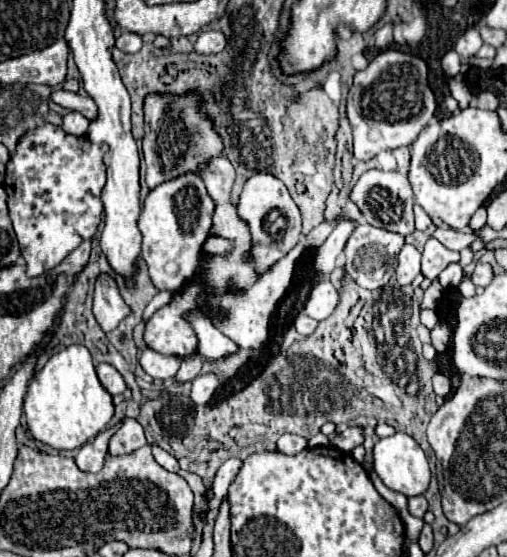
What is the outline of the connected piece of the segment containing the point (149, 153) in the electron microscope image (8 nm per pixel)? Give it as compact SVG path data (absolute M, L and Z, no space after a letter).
M188 93L184 97L176 95L150 95L144 105L146 135L142 139L142 153L146 161L146 185L154 189L156 185L184 175L188 171L198 173L198 163L222 155L222 139L212 131L212 123L198 109L198 95Z

